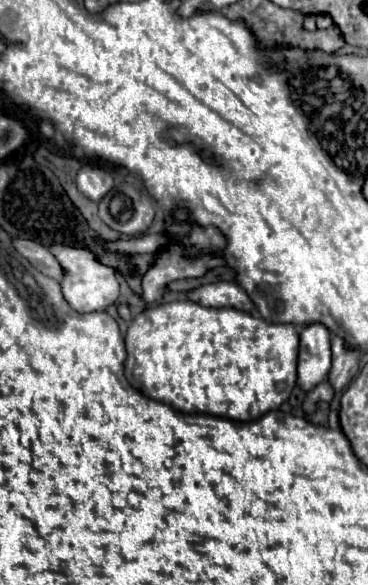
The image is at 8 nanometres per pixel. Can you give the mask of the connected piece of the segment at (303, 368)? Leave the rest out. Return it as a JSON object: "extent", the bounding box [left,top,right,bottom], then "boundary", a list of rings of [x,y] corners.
{"extent":[298,323,332,391],"boundary":[[[322,323],[306,325],[300,333],[300,357],[298,357],[298,385],[310,391],[326,379],[332,367],[330,331]]]}

